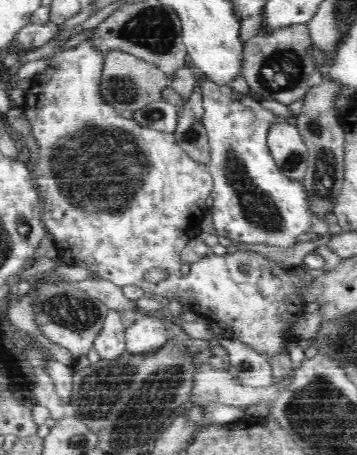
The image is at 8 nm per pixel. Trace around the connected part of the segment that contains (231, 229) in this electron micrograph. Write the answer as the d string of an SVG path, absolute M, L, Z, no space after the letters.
M208 77L198 83L198 89L202 90L205 111L203 124L207 131L211 150L208 169L213 176L212 221L214 228L216 228L216 236L225 237L232 240L233 243L246 243L246 245L260 243L260 245L282 248L298 245L298 236L310 233L315 213L310 208L311 204L303 180L296 181L286 178L277 168L267 146L267 133L270 126L276 122L292 119L280 119L274 116L274 113L270 110L263 108L260 101L254 100L252 96L235 92L228 84L218 86Z

